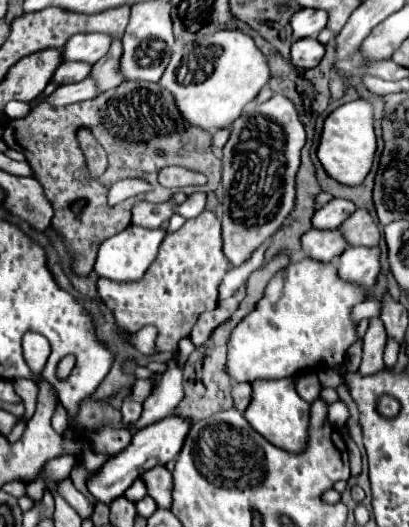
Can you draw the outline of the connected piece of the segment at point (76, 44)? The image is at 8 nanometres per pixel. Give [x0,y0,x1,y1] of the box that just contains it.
[63,32,113,64]

